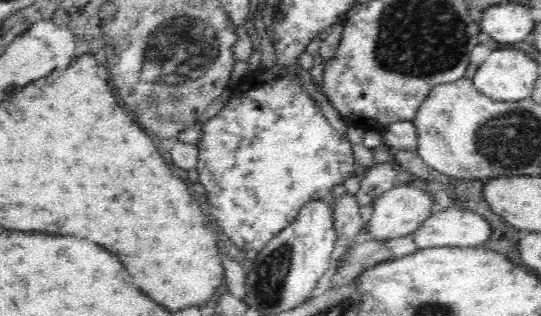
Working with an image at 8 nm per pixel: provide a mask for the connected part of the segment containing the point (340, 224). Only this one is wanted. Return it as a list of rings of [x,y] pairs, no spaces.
[[[344,192],[332,207],[332,218],[338,239],[346,237],[347,243],[354,243],[356,235],[360,235],[364,225],[356,196]]]

